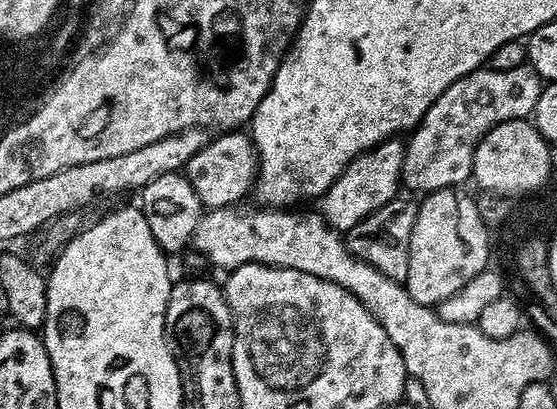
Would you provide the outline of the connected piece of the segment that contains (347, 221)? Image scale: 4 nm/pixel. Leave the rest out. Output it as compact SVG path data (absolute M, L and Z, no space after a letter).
M391 139L382 145L372 147L344 167L344 171L328 187L328 191L320 199L322 218L335 231L349 231L359 225L372 211L384 207L399 196L398 189L403 188L402 168L404 167L405 144L401 140Z

